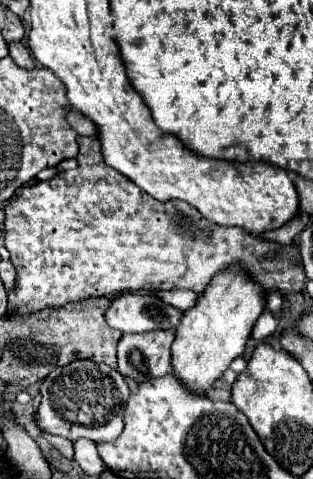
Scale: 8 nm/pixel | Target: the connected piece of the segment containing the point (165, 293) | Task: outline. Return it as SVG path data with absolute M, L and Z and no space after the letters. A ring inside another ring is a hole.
M159 290L159 292L155 292L155 296L161 302L165 302L177 310L183 310L183 312L193 308L195 300L197 300L197 294L193 294L191 290Z

